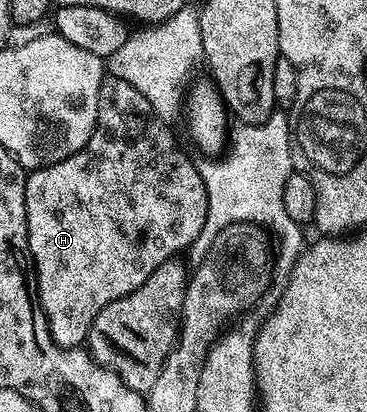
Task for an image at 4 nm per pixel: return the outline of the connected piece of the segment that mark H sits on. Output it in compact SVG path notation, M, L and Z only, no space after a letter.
M108 74L105 75L102 86L98 90L98 118L86 146L82 146L82 150L70 154L70 158L62 158L58 162L47 164L45 168L38 168L27 173L26 226L28 227L28 245L32 255L32 265L36 267L36 289L40 295L40 305L44 311L44 317L48 319L48 329L52 335L52 341L59 348L81 347L87 341L88 331L94 318L98 318L100 311L111 300L117 300L138 290L138 286L142 286L142 282L146 282L146 278L150 278L150 274L154 274L154 270L158 270L158 266L162 266L167 260L180 254L176 252L182 251L183 248L184 251L191 249L192 243L204 229L208 213L208 199L206 198L206 188L200 177L200 169L195 163L192 165L191 158L180 149L175 134L168 128L170 128L169 125L160 120L142 93L139 93L129 82L124 82L121 78Z

